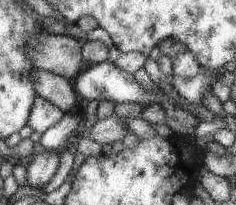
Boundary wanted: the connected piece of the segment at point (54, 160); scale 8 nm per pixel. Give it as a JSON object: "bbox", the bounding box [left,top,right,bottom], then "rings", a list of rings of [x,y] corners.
{"bbox":[26,148,61,188],"rings":[[[38,148],[26,162],[26,185],[32,188],[43,188],[52,180],[60,166],[61,154],[54,150]]]}

